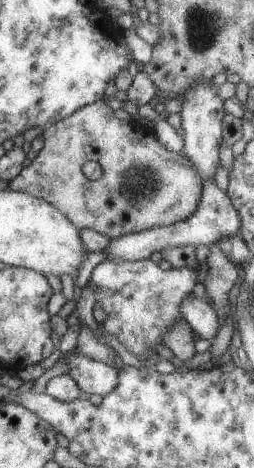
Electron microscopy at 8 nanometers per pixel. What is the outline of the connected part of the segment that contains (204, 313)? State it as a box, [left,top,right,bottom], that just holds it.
[180,292,220,340]

